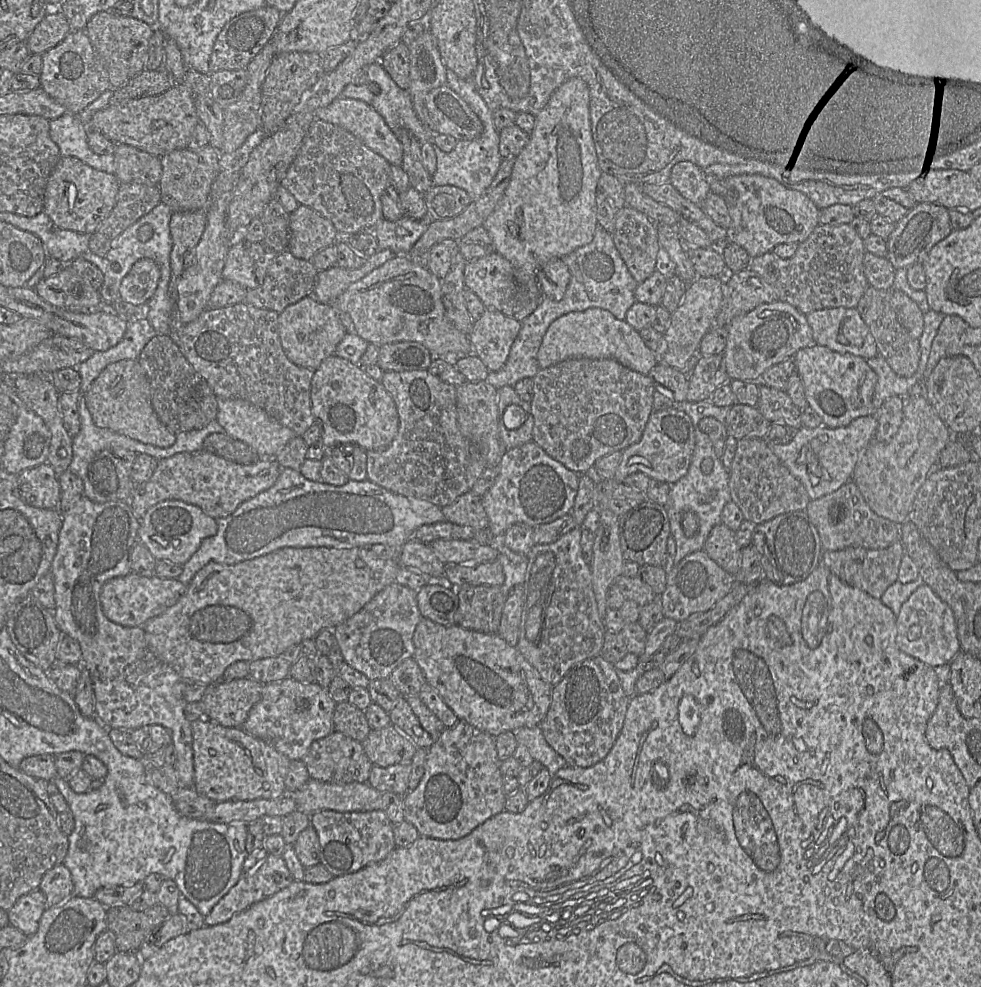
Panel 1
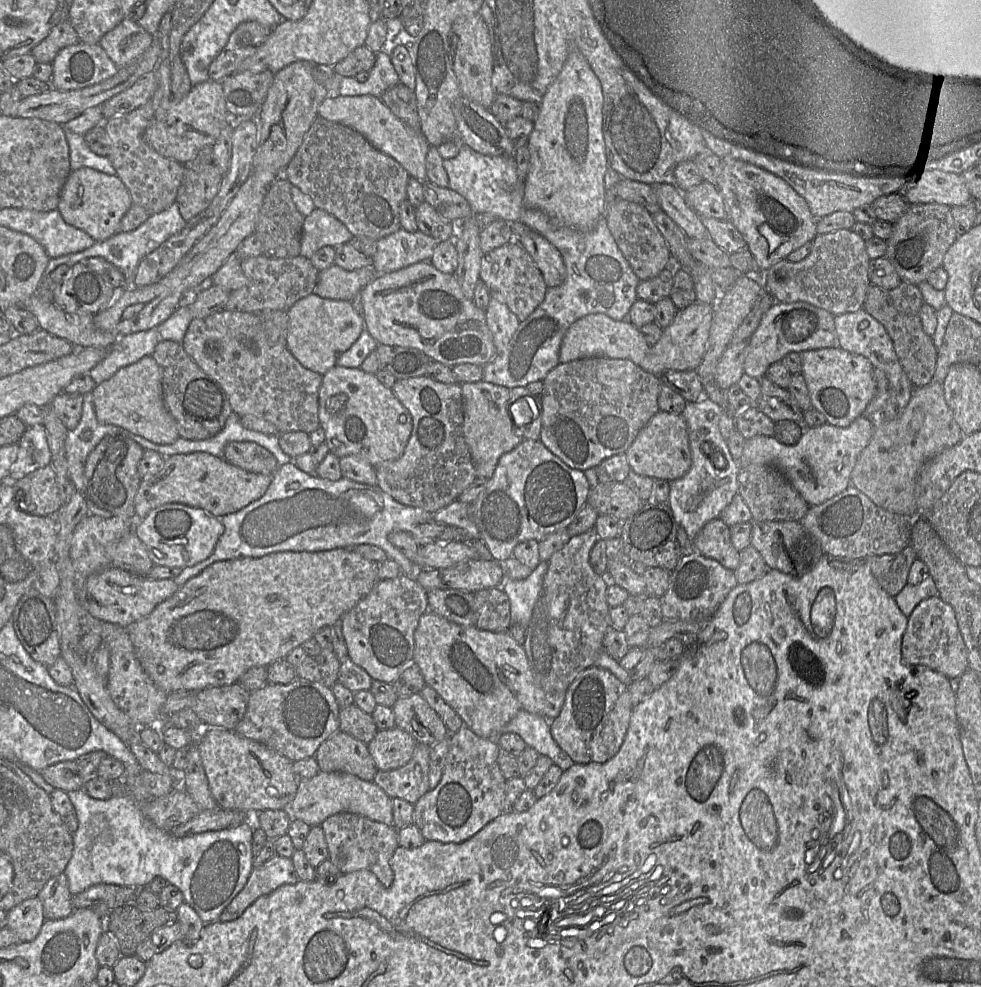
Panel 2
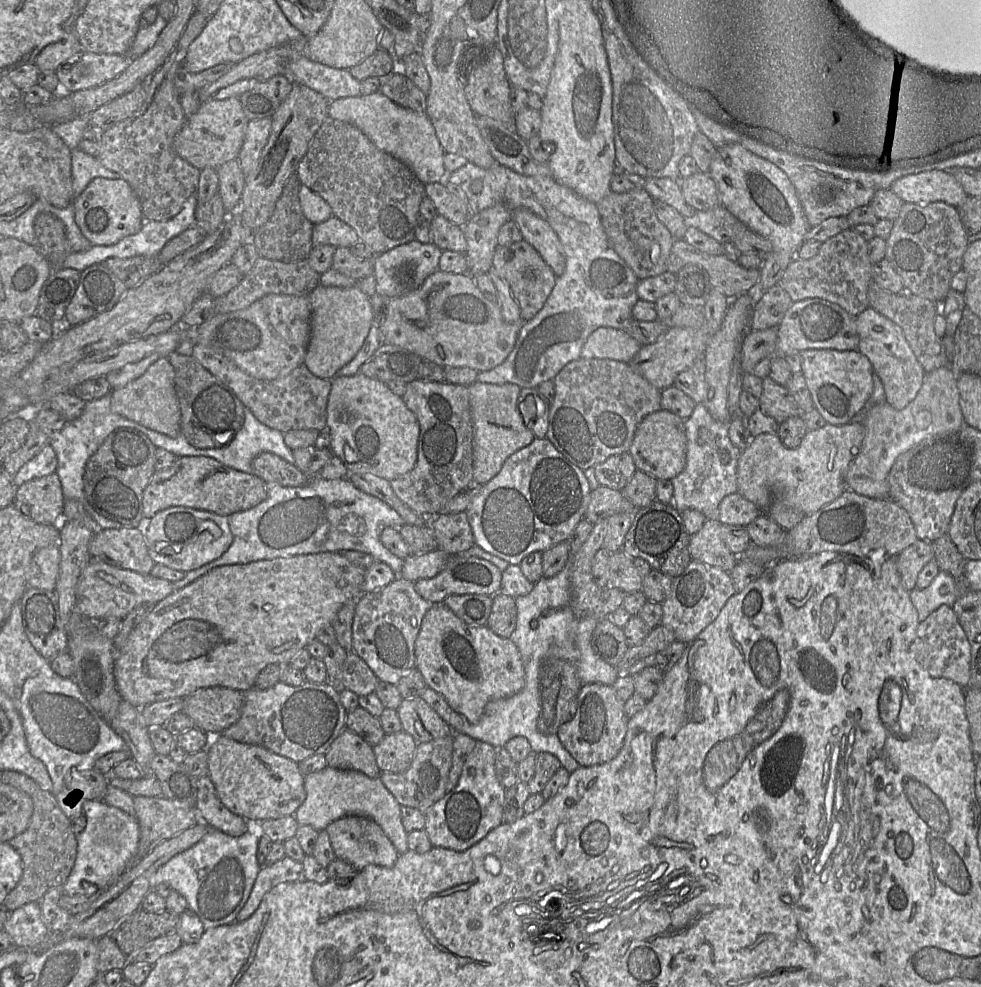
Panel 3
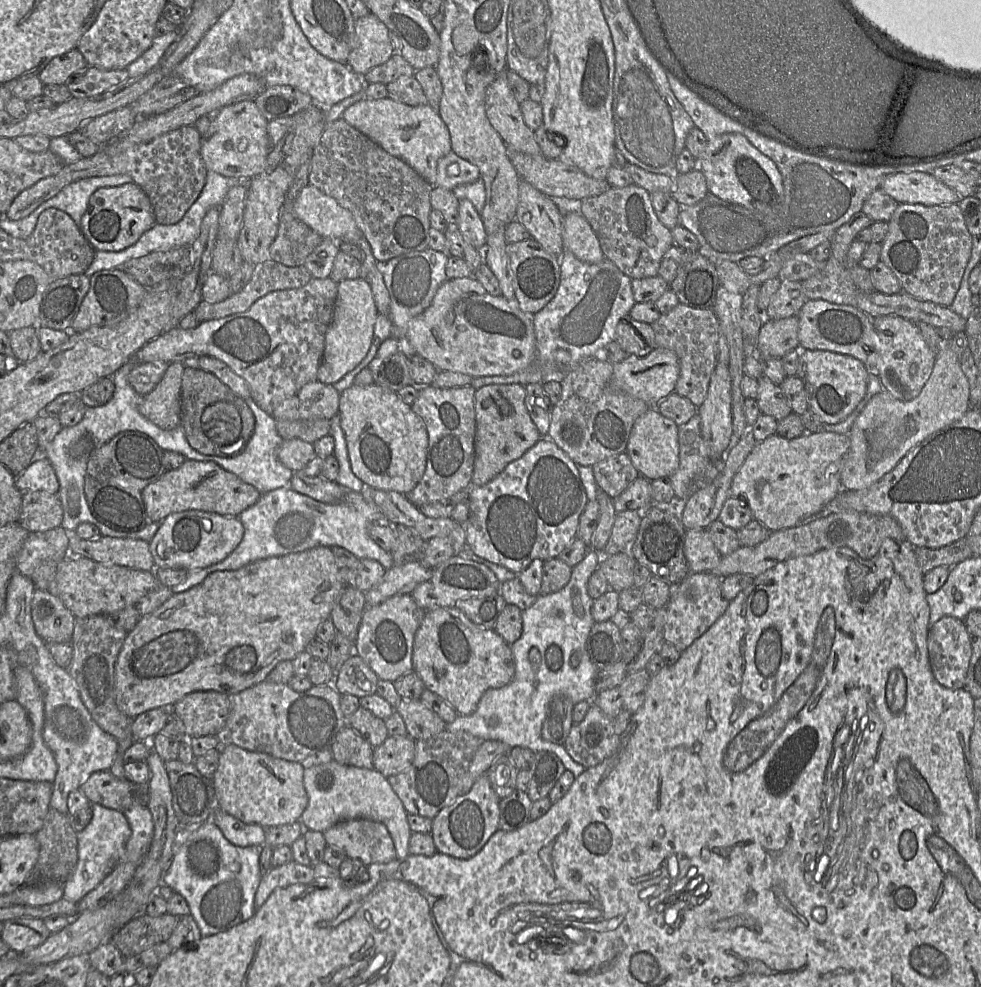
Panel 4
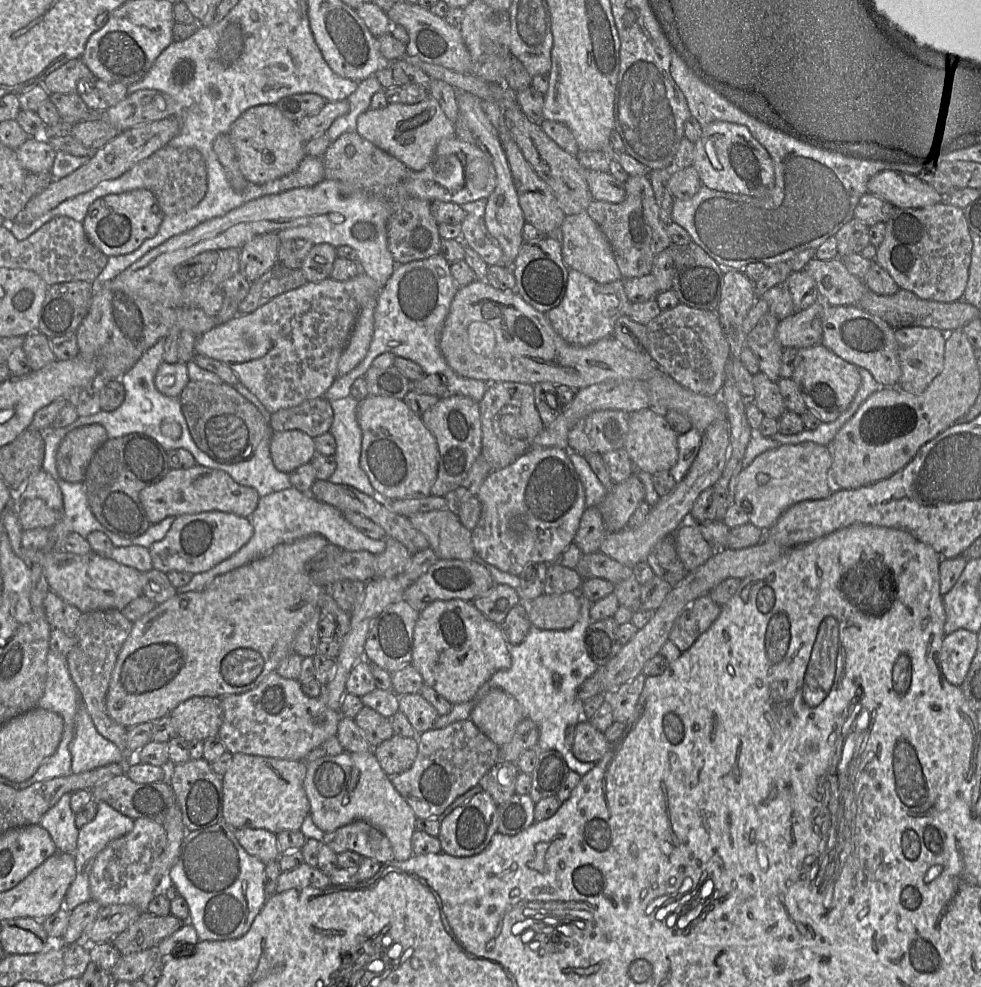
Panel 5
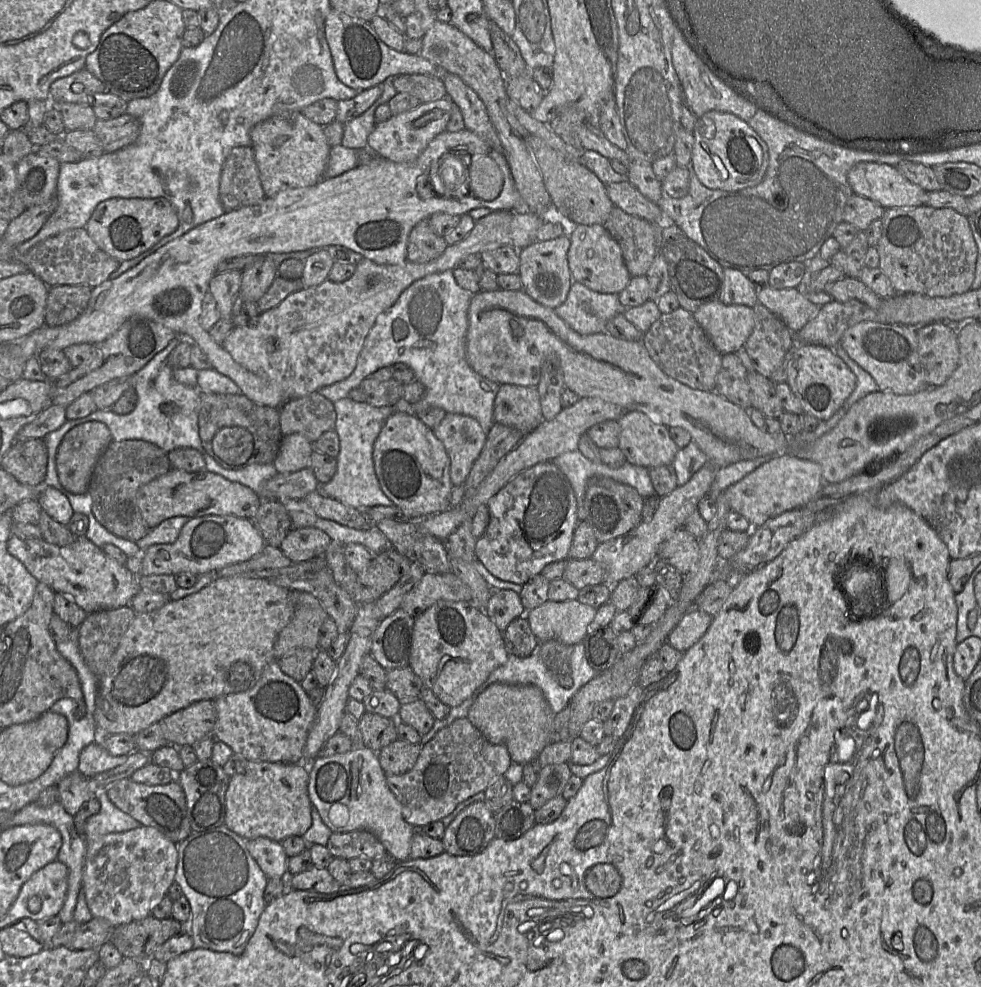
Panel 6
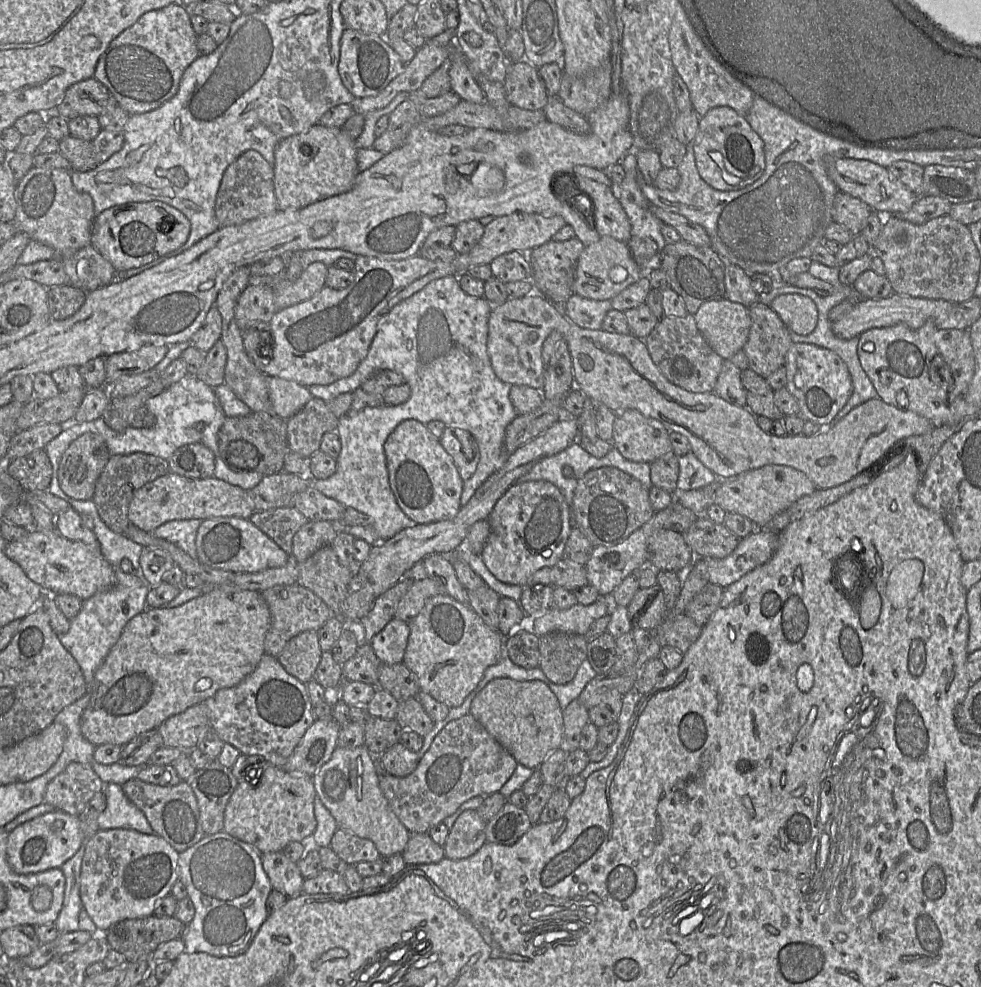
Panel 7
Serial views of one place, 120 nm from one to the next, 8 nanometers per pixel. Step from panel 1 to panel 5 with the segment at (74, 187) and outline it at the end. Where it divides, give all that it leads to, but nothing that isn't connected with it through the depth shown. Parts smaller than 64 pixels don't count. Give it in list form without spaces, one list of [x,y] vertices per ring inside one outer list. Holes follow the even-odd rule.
[[[135,189],[119,194],[108,194],[95,200],[88,208],[82,222],[85,233],[92,244],[110,256],[126,255],[135,251],[146,239],[153,237],[163,222],[164,214],[155,194],[149,189]]]

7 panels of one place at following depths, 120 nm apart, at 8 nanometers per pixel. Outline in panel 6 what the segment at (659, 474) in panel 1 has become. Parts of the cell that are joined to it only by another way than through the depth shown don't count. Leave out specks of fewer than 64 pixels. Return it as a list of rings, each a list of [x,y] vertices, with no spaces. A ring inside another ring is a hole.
[[[640,411],[626,412],[617,421],[620,427],[618,447],[626,461],[647,468],[672,464],[679,448],[670,436],[669,427]]]

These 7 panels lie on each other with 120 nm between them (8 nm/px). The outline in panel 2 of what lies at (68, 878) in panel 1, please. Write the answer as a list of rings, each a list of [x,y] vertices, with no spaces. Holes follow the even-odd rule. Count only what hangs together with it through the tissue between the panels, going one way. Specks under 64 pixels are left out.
[[[65,873],[52,877],[38,894],[46,920],[59,920],[69,916],[75,909]]]

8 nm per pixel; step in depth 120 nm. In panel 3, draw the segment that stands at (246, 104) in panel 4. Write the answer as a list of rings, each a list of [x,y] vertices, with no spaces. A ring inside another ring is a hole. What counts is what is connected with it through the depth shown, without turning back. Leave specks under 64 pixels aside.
[[[238,98],[201,101],[199,109],[187,117],[182,129],[176,135],[173,147],[175,152],[194,167],[202,170],[217,170],[222,164],[237,160],[242,148],[249,120]]]

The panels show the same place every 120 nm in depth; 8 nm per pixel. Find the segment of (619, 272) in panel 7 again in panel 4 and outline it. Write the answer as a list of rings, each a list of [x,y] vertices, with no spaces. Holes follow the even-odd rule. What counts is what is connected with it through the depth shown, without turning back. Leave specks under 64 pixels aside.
[[[569,213],[563,217],[563,250],[572,252],[588,264],[601,262],[605,256],[598,237],[582,213]]]

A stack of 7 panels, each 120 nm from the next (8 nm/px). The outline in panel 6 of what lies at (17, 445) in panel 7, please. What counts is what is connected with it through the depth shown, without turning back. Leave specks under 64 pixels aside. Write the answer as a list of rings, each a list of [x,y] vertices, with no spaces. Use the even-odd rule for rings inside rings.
[[[48,406],[18,432],[15,441],[44,439],[46,435],[60,428],[67,421],[65,414],[66,410],[63,406]]]

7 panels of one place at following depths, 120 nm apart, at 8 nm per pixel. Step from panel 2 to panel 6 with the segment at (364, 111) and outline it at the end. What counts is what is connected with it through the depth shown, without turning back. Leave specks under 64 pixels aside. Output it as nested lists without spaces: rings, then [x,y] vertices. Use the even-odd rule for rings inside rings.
[[[444,98],[422,103],[411,111],[392,115],[388,120],[375,125],[368,137],[368,148],[378,156],[397,163],[413,162],[438,134],[446,131],[452,107],[453,102]]]

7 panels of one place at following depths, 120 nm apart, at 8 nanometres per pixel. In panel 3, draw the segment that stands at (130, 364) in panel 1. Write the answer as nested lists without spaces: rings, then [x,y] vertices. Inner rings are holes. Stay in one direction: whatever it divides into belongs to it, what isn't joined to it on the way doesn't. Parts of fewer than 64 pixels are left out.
[[[161,357],[141,377],[123,388],[111,390],[111,411],[170,438],[177,437],[180,434],[181,414],[174,379],[172,365],[167,357]]]

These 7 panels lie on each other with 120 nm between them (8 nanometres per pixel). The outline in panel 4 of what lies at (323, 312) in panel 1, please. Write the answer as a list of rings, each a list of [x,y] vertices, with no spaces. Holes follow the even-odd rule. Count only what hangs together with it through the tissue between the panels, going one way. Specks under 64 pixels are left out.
[[[365,279],[343,280],[338,283],[333,316],[325,334],[324,352],[317,380],[333,385],[365,358],[372,343],[377,316],[371,287]]]

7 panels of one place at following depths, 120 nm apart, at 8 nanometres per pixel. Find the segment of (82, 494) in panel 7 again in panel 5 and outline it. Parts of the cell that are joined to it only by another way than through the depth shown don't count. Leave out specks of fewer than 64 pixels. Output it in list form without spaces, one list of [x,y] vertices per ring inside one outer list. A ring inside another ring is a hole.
[[[99,424],[79,427],[69,432],[56,453],[59,476],[67,482],[84,482],[93,455],[107,440],[107,432]]]

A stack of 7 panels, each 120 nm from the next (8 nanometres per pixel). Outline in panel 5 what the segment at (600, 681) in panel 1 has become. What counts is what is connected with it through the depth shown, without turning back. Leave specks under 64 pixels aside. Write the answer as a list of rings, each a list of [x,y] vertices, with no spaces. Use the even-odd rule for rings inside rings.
[[[589,720],[575,726],[575,738],[571,751],[581,762],[599,762],[610,750],[611,744],[603,732],[597,730]]]

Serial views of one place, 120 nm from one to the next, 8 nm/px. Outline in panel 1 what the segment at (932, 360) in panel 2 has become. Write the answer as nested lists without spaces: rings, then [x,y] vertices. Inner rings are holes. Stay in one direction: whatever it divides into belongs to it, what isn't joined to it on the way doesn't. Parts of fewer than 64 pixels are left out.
[[[868,287],[856,307],[861,318],[868,326],[878,349],[892,370],[902,377],[911,377],[918,369],[920,359],[920,345],[918,339],[913,339],[899,322],[890,304],[890,291],[883,291]]]

